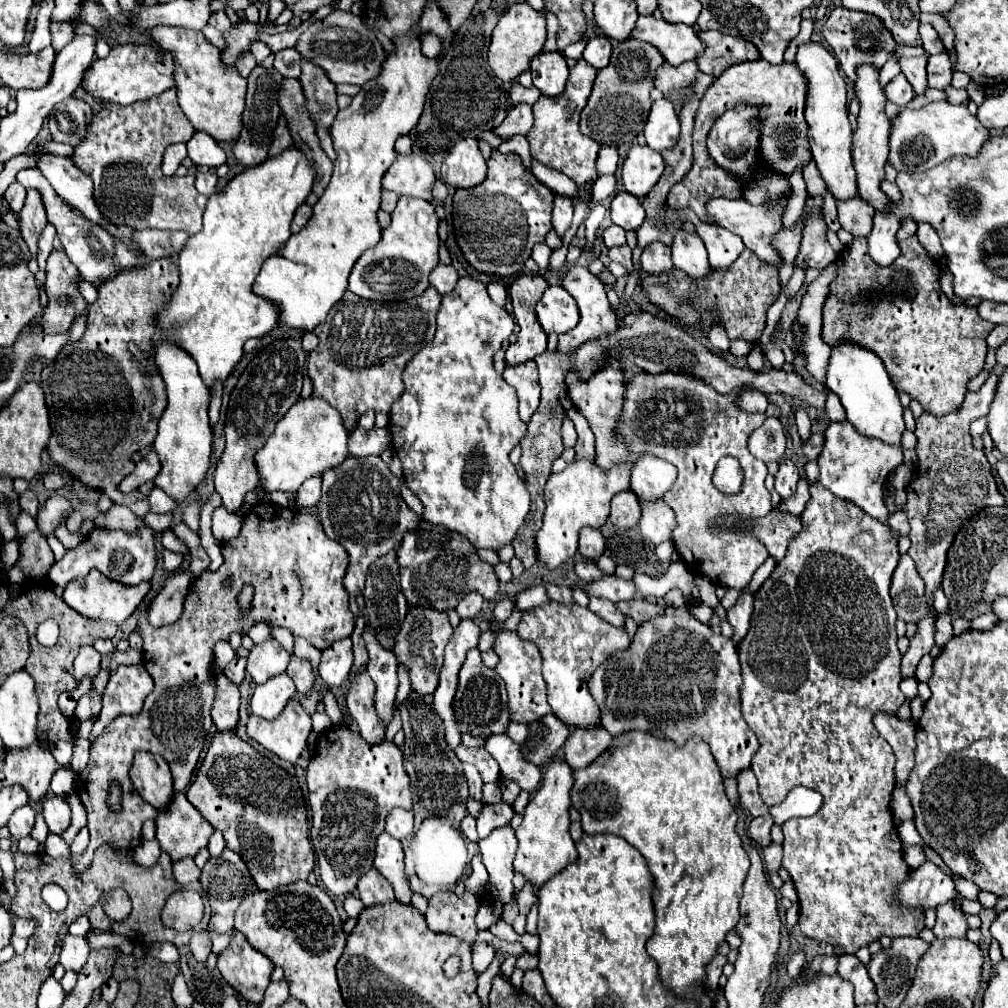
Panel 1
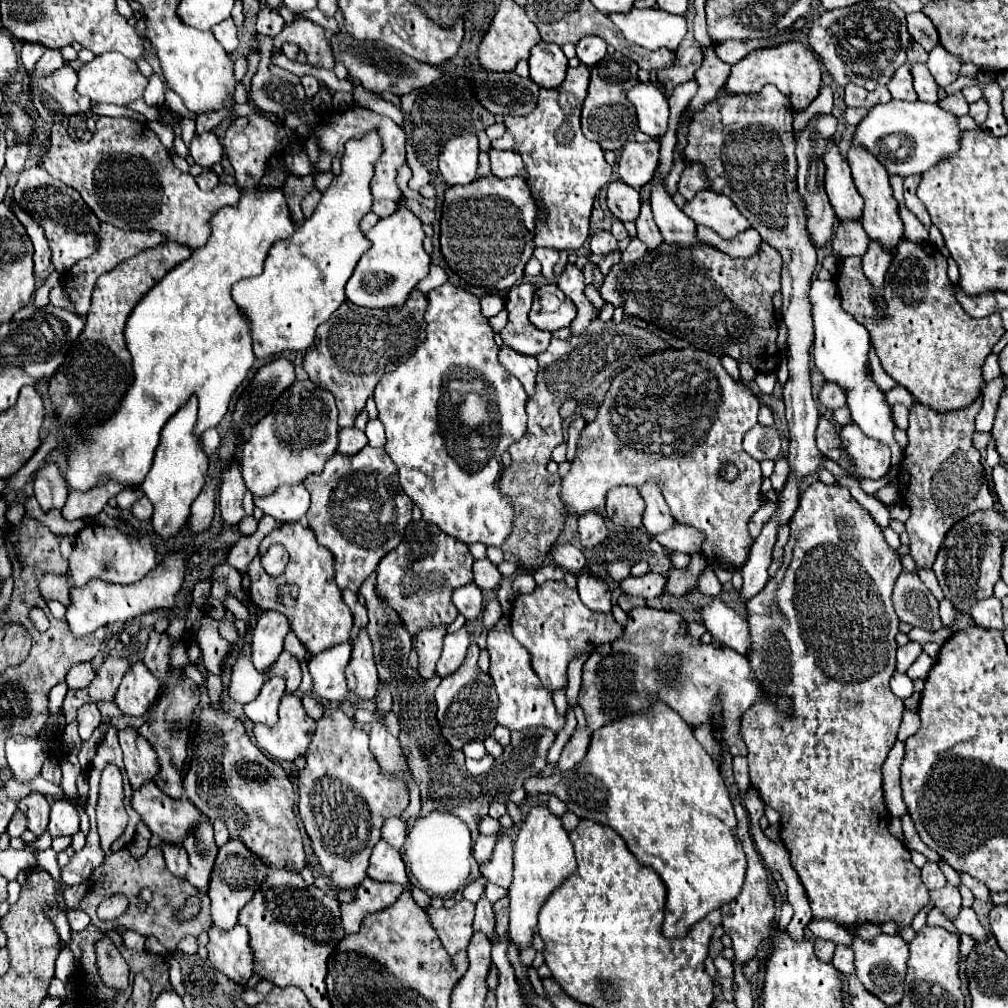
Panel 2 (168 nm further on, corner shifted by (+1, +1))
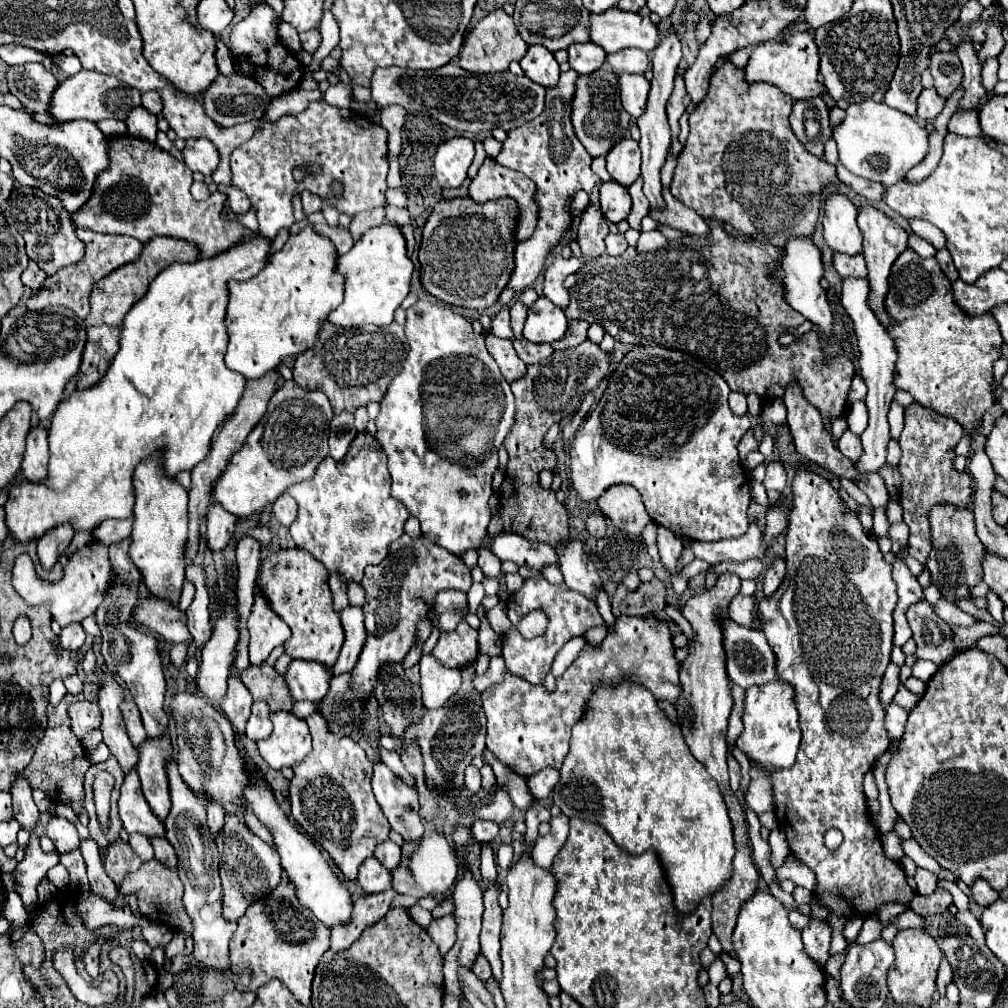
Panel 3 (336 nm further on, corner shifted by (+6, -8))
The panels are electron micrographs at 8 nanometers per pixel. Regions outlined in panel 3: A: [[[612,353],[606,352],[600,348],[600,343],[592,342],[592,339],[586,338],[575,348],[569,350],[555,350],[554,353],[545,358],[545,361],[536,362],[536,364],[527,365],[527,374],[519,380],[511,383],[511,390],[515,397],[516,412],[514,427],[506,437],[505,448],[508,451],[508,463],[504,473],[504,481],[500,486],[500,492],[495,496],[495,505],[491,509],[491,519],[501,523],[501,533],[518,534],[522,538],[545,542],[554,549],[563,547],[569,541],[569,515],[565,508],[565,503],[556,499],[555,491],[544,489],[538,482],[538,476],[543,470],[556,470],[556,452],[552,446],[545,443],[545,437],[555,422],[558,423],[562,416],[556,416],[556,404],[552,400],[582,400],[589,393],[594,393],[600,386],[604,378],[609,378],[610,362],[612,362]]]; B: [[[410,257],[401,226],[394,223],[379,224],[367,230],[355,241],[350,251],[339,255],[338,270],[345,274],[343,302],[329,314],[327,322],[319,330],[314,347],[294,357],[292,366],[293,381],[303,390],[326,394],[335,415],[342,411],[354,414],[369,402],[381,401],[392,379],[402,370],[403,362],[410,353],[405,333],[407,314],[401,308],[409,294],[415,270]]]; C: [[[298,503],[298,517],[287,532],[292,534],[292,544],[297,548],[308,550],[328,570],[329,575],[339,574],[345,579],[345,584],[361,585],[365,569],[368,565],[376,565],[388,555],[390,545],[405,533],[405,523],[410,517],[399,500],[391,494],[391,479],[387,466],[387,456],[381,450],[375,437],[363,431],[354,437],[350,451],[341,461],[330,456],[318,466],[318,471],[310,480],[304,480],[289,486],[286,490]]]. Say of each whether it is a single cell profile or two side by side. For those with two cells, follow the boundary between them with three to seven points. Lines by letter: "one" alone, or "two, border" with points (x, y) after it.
A: one
B: two, border (400, 307), (394, 311), (392, 320), (383, 326), (342, 326), (327, 322)
C: one

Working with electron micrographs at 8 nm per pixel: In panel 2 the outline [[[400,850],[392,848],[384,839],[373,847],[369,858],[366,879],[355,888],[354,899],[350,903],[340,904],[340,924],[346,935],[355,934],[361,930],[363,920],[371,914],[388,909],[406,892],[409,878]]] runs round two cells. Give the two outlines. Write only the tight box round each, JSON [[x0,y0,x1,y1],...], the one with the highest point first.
[[366,839,409,885],[340,877,407,935]]

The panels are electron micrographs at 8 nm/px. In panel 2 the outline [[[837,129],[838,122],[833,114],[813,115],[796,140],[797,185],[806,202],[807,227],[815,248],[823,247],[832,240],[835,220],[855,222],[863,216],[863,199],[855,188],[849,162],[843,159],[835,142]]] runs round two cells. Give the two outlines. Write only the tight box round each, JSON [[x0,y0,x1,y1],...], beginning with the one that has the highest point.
[[796,114,838,248],[824,142,864,222]]

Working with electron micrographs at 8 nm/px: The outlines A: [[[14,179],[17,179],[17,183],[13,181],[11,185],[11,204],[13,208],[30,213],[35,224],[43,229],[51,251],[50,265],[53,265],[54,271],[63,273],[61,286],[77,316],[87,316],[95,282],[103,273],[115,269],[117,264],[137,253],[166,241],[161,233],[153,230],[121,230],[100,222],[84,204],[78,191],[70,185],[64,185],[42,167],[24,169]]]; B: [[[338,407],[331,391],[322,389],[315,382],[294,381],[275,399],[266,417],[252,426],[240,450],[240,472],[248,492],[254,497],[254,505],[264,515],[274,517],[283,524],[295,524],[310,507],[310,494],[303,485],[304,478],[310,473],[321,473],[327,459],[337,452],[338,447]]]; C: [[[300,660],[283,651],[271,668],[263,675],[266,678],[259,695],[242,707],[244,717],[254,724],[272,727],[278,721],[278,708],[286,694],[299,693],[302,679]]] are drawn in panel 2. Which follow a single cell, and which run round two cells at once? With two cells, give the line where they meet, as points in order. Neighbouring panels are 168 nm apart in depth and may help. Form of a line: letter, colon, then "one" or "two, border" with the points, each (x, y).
A: two, border (100, 222), (95, 251), (89, 256), (77, 260), (63, 273)
B: two, border (302, 484), (282, 484), (265, 496), (256, 496), (254, 498)
C: two, border (266, 680), (275, 675), (280, 676), (285, 682), (286, 693)

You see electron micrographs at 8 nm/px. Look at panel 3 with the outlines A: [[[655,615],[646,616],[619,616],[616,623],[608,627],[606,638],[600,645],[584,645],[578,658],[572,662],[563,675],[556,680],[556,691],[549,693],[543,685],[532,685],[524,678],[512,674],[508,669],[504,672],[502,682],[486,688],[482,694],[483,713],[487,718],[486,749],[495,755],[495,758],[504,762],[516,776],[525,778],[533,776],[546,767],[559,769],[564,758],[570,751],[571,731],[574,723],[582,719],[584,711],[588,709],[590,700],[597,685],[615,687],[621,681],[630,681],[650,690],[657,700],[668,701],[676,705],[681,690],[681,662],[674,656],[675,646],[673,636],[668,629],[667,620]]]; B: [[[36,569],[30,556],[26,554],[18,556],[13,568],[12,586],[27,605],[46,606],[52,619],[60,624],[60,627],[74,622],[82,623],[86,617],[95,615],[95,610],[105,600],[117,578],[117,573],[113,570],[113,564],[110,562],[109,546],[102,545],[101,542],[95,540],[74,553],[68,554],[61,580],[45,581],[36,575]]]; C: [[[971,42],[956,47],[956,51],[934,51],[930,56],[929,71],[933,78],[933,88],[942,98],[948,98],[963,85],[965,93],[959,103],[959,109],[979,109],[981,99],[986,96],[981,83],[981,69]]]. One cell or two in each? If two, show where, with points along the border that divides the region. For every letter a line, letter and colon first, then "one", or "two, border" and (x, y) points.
A: one
B: one
C: two, border (956, 51), (955, 53), (960, 60), (962, 69), (961, 84)

